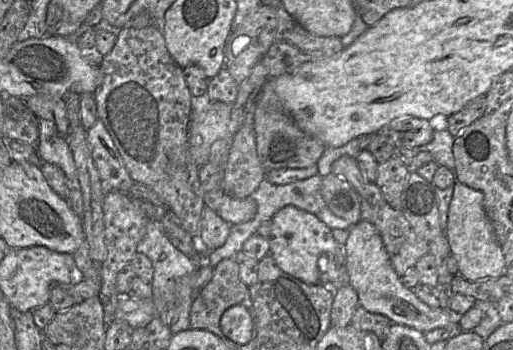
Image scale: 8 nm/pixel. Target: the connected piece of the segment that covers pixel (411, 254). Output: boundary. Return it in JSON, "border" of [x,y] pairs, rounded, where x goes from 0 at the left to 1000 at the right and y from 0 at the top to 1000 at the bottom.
{"border":[[[667,446],[651,460],[645,494],[678,517],[704,569],[704,626],[727,640],[739,660],[766,769],[786,789],[827,729],[836,726],[836,691],[819,677],[789,623],[784,600],[766,597],[749,569],[731,520],[717,520],[704,494],[696,457]]]}

